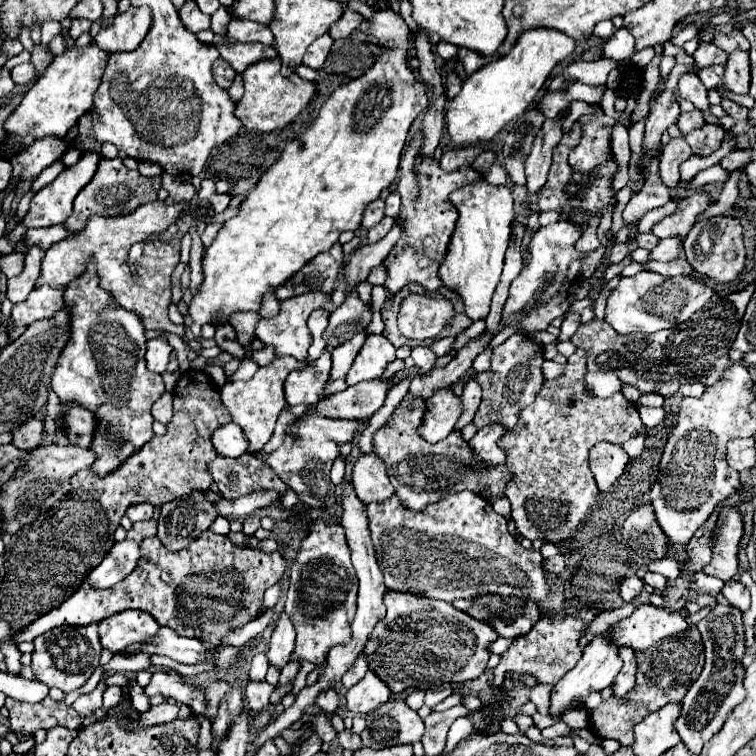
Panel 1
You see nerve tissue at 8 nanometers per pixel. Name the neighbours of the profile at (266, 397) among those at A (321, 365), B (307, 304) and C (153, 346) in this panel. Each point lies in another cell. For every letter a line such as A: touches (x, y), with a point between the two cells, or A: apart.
A: touches (284, 382)
B: touches (291, 356)
C: apart

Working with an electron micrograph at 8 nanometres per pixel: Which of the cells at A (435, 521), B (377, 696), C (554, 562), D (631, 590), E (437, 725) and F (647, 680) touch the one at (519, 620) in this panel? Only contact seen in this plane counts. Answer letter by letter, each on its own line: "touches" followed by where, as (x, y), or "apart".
A: touches (497, 594)
B: apart
C: apart
D: apart
E: apart
F: apart

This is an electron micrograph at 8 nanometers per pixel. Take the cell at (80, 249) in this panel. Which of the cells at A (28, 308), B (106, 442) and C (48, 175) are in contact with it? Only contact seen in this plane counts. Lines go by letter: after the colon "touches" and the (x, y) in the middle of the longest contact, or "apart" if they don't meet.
A: touches (53, 286)
B: touches (107, 291)
C: apart

